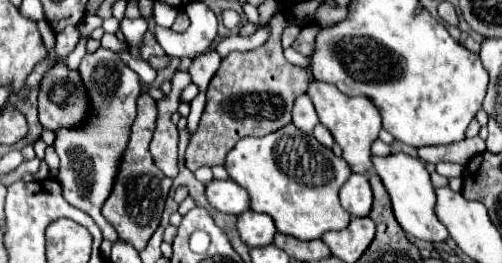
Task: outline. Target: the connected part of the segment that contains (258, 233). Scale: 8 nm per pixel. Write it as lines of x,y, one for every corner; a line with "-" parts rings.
251,209
245,211
243,215
239,215
237,229
239,229
243,243
247,243
249,247
269,245
269,243
273,243
273,237
275,237
273,219
265,213
255,213

